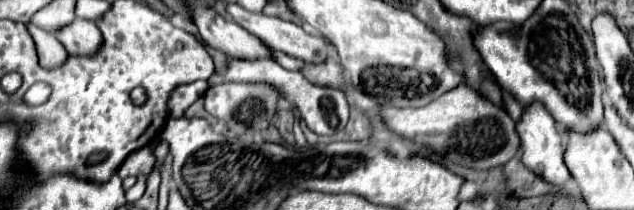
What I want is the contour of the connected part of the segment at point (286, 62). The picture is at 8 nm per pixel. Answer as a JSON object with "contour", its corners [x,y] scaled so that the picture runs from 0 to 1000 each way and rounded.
{"contour":[[[429,233],[429,262],[432,262],[432,281],[435,281],[448,329],[457,329],[457,338],[473,338],[473,329],[476,329],[476,290],[461,281],[461,271],[454,271],[451,252],[442,252],[442,243],[432,243],[432,233]]]}

